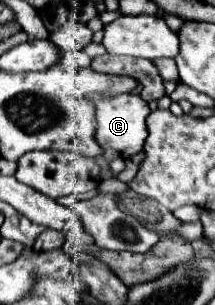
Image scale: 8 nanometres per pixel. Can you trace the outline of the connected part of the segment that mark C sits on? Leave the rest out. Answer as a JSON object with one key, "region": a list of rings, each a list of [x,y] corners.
{"region":[[[93,95],[97,103],[97,141],[103,145],[105,153],[103,157],[107,161],[113,161],[115,157],[131,157],[143,149],[143,143],[147,139],[147,125],[145,119],[151,113],[147,103],[139,95],[117,95],[113,99],[105,99],[103,95]]]}

